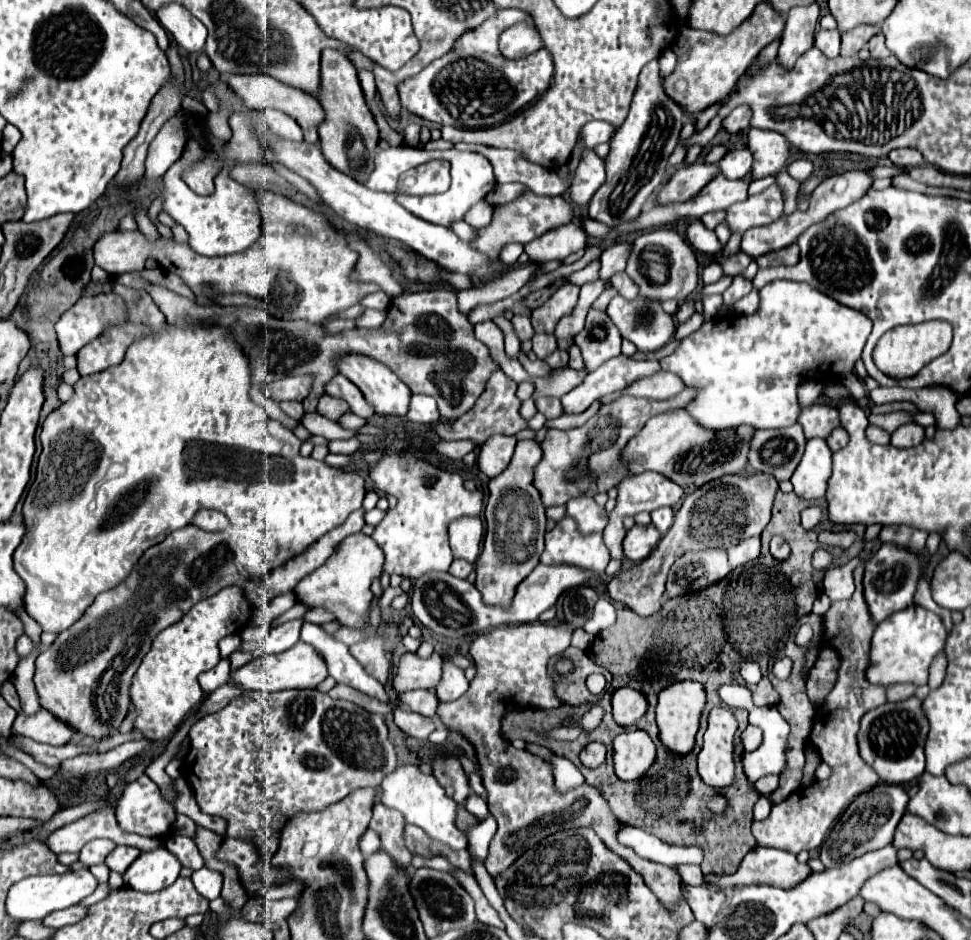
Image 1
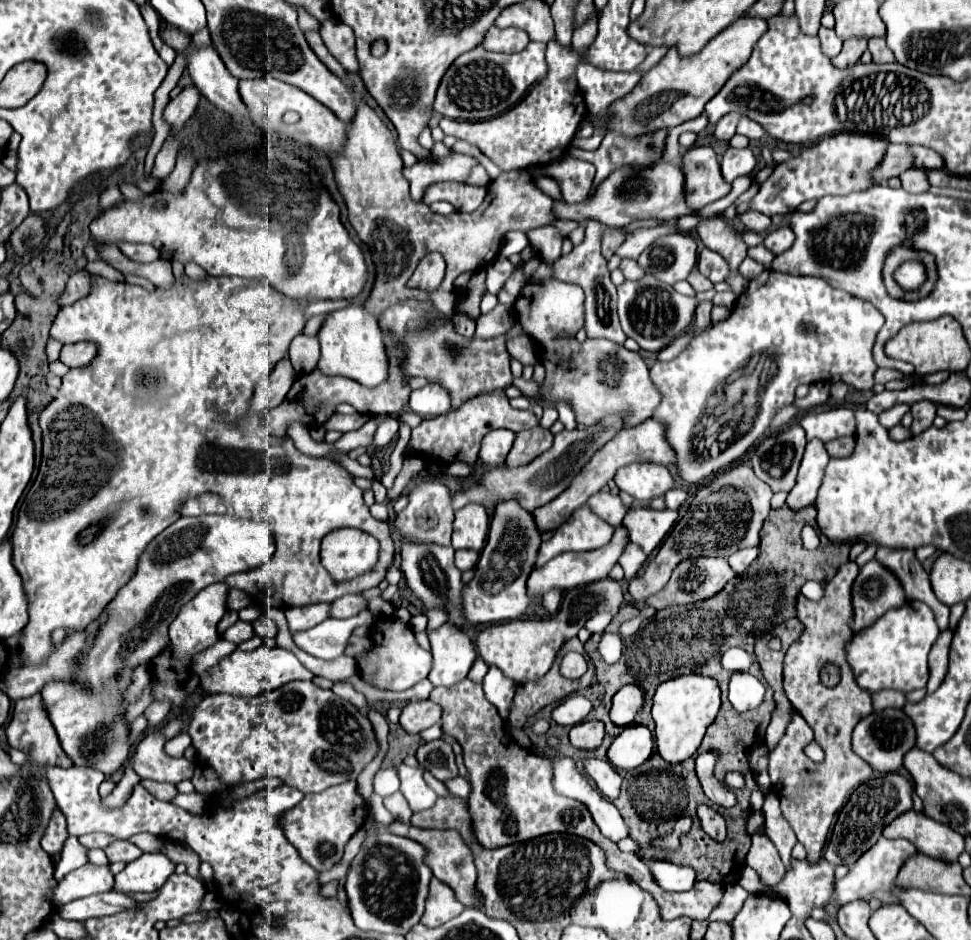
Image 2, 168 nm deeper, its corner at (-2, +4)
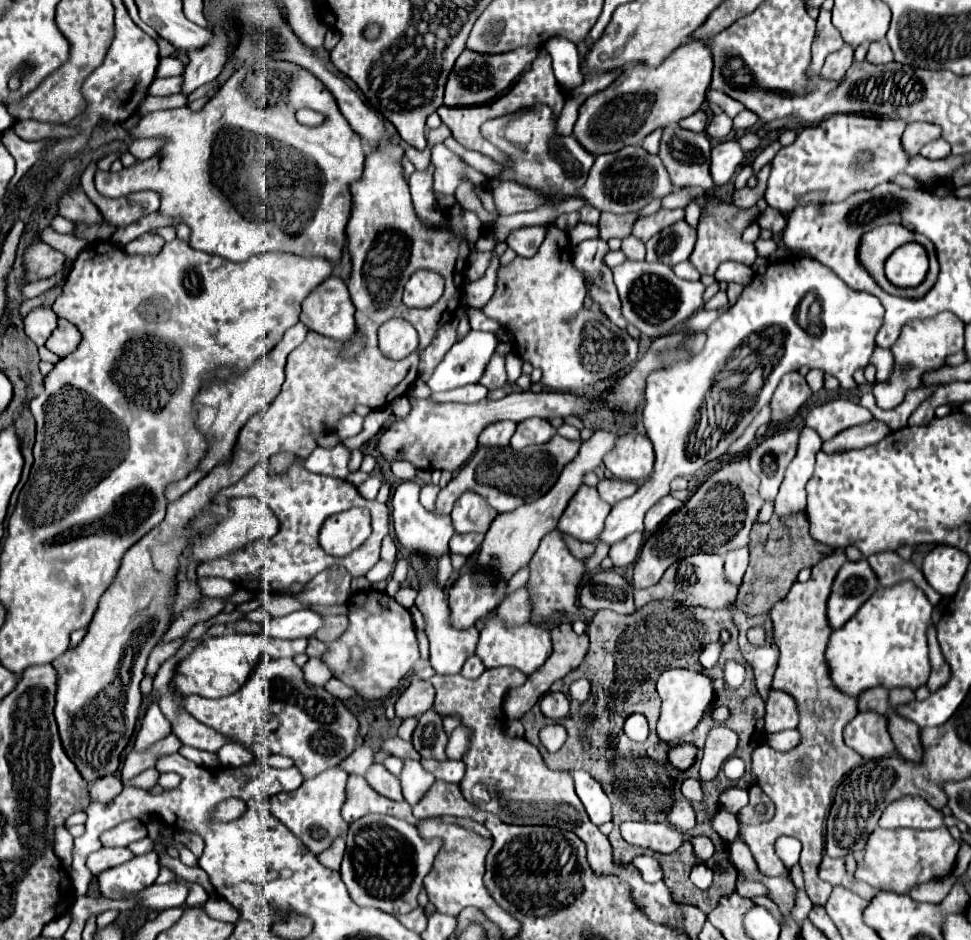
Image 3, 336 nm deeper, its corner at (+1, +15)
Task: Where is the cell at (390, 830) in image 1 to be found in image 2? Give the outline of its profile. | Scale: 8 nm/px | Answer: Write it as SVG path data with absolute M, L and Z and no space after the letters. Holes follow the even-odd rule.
M393 793L393 795L385 797L383 803L385 803L387 811L389 811L395 819L399 819L399 821L409 821L409 817L413 815L411 809L409 809L409 805L407 805L407 801L405 801L405 797L403 797L401 793Z

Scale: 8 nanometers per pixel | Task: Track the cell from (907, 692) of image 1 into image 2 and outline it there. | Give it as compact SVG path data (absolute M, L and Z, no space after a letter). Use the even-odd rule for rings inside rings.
M883 689L871 695L873 697L873 707L875 709L885 709L885 707L903 707L905 705L905 693L895 691L895 689Z

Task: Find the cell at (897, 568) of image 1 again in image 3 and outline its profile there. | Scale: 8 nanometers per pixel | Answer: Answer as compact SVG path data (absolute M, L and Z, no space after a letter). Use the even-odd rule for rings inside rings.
M866 558L860 562L846 562L836 574L832 592L828 596L828 622L832 624L832 630L844 626L876 592L876 588L878 580L872 574Z

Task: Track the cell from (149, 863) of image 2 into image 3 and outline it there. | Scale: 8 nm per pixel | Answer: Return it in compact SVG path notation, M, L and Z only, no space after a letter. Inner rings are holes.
M148 852L132 858L128 864L104 870L98 876L98 886L104 898L124 900L124 896L132 896L134 892L140 892L140 888L152 886L158 878L158 872L158 856L156 852Z

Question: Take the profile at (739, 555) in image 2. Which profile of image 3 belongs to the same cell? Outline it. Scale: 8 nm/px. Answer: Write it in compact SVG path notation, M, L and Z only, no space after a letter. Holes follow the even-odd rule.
M738 548L726 554L726 564L724 564L724 574L730 584L736 588L742 584L742 576L748 566L748 548Z

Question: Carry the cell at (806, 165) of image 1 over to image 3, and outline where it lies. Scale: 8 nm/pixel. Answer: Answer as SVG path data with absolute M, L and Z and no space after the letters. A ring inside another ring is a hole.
M754 133L744 134L743 137L738 139L738 142L745 153L751 152L760 146L761 138Z

